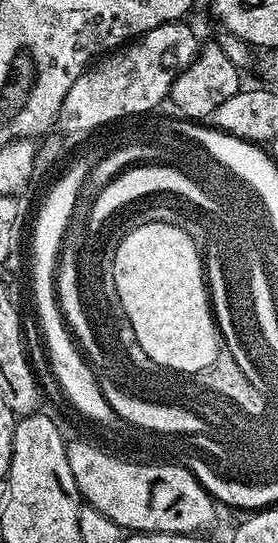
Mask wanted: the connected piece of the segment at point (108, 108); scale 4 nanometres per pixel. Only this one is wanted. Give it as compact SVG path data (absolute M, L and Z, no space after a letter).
M187 22L162 24L149 30L144 36L84 68L65 96L59 111L58 128L69 134L81 134L103 128L114 120L123 120L126 116L142 117L142 112L153 111L162 100L170 97L173 82L200 51L201 40L195 37Z

